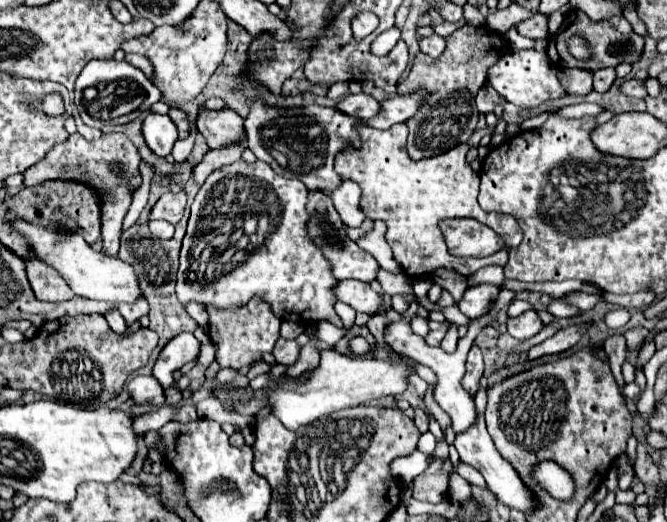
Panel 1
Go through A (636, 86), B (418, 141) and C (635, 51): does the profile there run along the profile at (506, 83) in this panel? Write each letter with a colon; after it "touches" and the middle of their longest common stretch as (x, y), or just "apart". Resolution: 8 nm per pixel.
A: apart
B: touches (495, 63)
C: touches (553, 62)

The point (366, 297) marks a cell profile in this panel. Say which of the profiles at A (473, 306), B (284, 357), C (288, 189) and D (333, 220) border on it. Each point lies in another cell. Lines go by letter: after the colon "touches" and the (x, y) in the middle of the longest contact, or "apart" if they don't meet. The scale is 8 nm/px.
A: apart
B: apart
C: touches (334, 292)
D: touches (355, 280)

